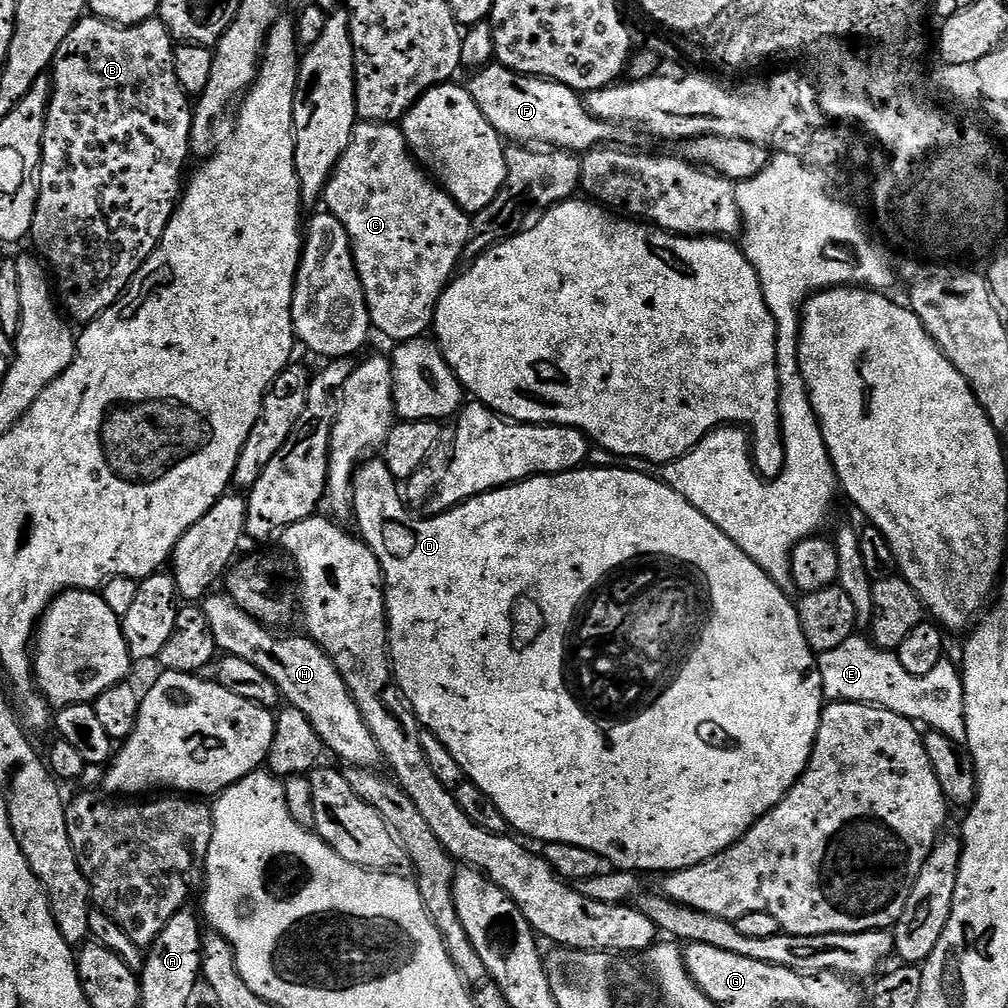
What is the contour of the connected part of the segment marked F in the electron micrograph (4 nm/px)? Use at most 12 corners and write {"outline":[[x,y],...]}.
{"outline":[[499,62],[466,84],[508,142],[587,154],[617,125],[581,93]]}

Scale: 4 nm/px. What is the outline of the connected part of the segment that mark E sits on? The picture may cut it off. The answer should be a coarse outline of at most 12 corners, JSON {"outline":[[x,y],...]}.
{"outline":[[860,634],[819,653],[825,701],[871,704],[963,745],[964,681],[906,674]]}

